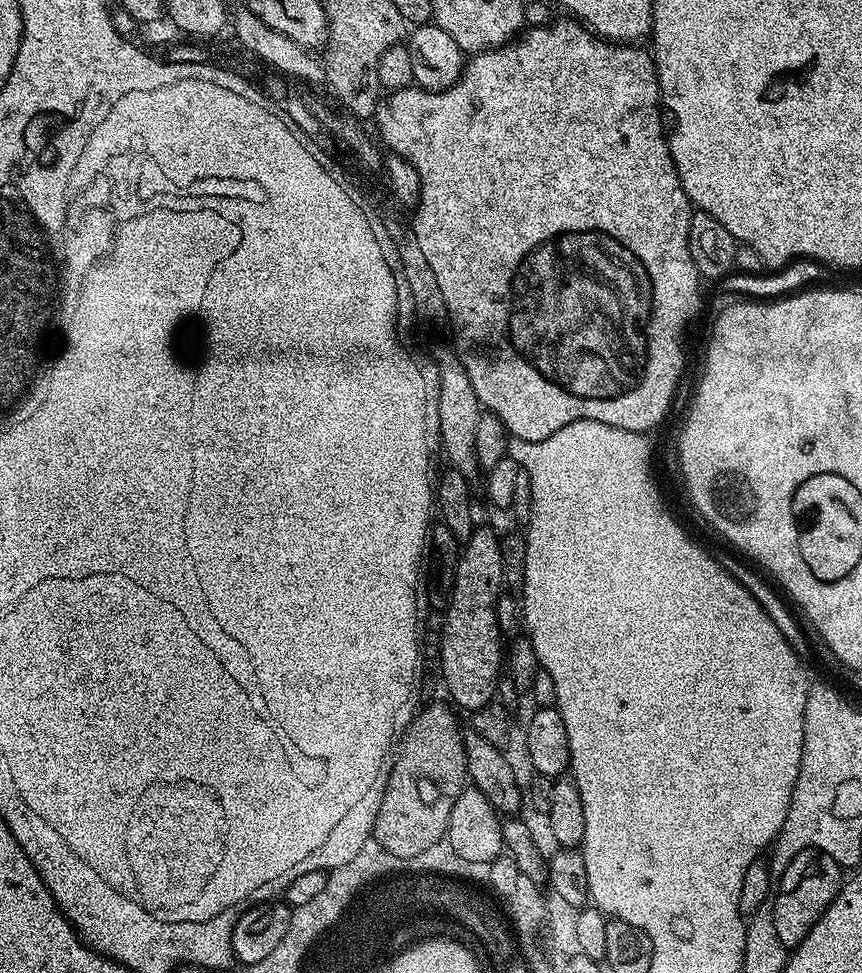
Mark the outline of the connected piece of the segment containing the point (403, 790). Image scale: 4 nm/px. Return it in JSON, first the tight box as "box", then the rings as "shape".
{"box":[372,703,468,861],"shape":[[[447,703],[428,704],[419,709],[400,737],[392,761],[392,773],[381,795],[381,808],[372,836],[390,854],[411,861],[445,839],[450,810],[466,786],[468,759],[464,753],[461,721]]]}

